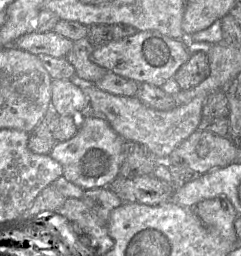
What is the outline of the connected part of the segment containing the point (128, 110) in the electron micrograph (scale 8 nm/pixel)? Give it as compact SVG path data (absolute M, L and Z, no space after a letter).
M82 84L88 97L88 111L94 117L105 120L124 140L146 146L160 161L167 160L172 151L192 133L198 130L204 102L208 95L195 97L187 104L168 111L152 109L136 97L117 96L98 89L95 85Z

